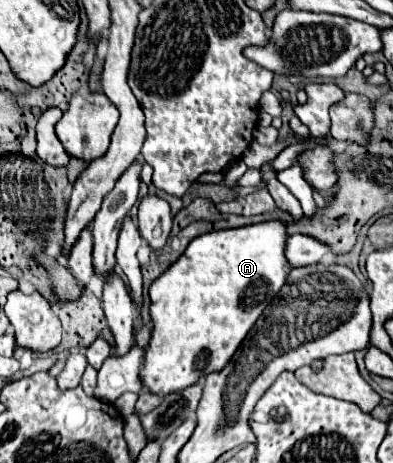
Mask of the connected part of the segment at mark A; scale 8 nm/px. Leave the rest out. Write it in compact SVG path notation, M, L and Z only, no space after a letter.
M279 219L211 231L195 237L187 245L185 253L159 279L153 281L149 289L153 333L149 345L145 347L145 365L141 369L143 385L147 385L151 393L167 395L185 389L187 385L197 383L207 373L219 371L223 369L223 365L227 365L235 349L241 345L243 337L269 305L269 299L275 297L287 283L291 265L285 257L285 243L287 225Z

